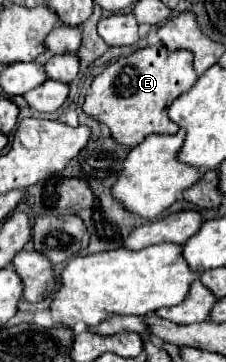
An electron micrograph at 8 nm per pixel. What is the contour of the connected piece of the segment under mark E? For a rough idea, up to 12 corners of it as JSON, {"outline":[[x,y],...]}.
{"outline":[[148,45],[96,75],[82,109],[122,145],[176,135],[188,49]]}

